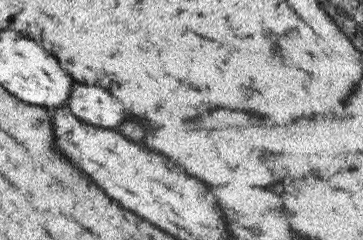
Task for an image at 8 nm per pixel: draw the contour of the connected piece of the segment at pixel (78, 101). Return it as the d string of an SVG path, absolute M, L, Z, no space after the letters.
M73 83L67 107L77 119L83 119L85 123L101 128L113 129L125 119L121 103L115 97L111 97L105 89L93 85L89 87Z

